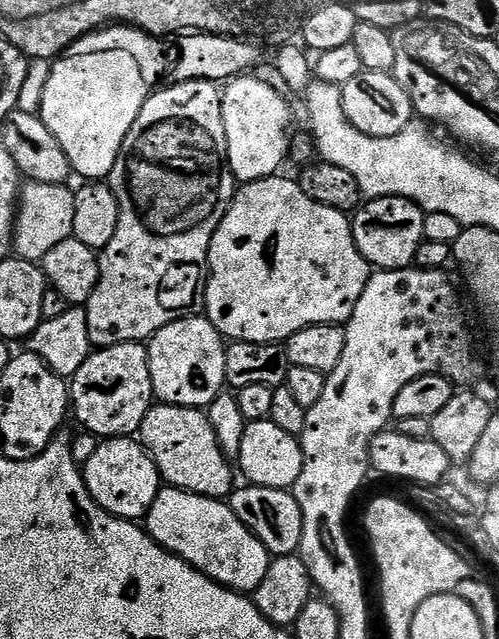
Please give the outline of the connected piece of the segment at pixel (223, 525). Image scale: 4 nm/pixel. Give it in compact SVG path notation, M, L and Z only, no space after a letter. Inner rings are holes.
M163 486L158 489L156 502L146 511L144 527L164 551L180 557L210 580L234 592L253 594L256 586L264 582L264 574L268 574L270 551L236 518L225 499Z

